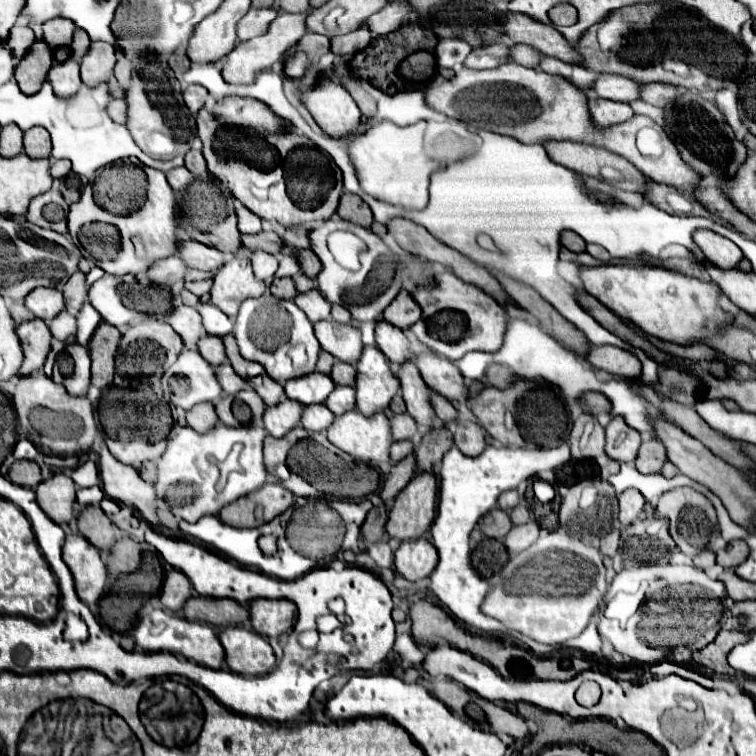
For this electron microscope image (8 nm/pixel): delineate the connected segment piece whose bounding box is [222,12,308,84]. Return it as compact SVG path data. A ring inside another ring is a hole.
M282 12L268 28L266 34L262 36L256 36L252 40L246 40L246 42L238 42L236 48L226 56L224 60L224 66L222 66L222 78L228 82L228 84L252 84L256 78L258 72L270 68L274 62L282 60L284 58L284 52L288 52L292 46L298 44L298 40L308 32L306 30L306 14L288 14L288 12Z

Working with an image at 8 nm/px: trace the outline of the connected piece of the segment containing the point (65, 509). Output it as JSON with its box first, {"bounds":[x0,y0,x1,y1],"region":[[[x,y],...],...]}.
{"bounds":[34,474,76,524],"region":[[[54,474],[52,478],[40,482],[34,488],[34,492],[40,508],[44,508],[44,512],[48,512],[52,520],[56,520],[56,524],[62,522],[68,524],[74,518],[76,494],[74,494],[74,482],[68,476]]]}

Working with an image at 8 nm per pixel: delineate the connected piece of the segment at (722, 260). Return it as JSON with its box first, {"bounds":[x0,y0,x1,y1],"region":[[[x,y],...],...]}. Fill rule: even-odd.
{"bounds":[694,230,742,268],"region":[[[698,230],[694,234],[694,242],[702,248],[706,260],[710,264],[716,264],[716,268],[738,268],[738,262],[742,260],[740,248],[730,242],[724,236],[718,236],[716,232],[710,230]]]}

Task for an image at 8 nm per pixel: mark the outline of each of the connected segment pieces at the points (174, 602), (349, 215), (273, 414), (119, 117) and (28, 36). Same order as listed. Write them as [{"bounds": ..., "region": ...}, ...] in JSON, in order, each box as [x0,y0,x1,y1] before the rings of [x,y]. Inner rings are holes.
[{"bounds":[160,568,192,612],"region":[[[168,568],[166,570],[166,578],[164,578],[164,584],[162,584],[162,590],[160,590],[160,602],[164,608],[172,610],[172,612],[178,612],[182,610],[184,602],[192,596],[192,584],[190,580],[174,570],[174,568]]]},{"bounds":[336,192,374,228],"region":[[[350,192],[342,194],[336,212],[338,212],[340,218],[344,218],[348,222],[354,222],[354,224],[360,224],[364,228],[370,228],[370,224],[374,222],[368,204],[364,200],[360,200],[360,196],[350,194]]]},{"bounds":[264,398,302,438],"region":[[[286,398],[280,404],[266,408],[264,424],[274,438],[282,438],[286,432],[290,432],[300,424],[300,416],[302,416],[302,406],[296,400]]]},{"bounds":[108,98,128,124],"region":[[[118,98],[118,100],[112,100],[108,104],[108,114],[114,122],[118,124],[126,124],[126,116],[128,116],[128,104],[124,98]]]},{"bounds":[8,26,34,60],"region":[[[14,26],[8,36],[8,50],[20,60],[34,44],[34,32],[28,26]]]}]

